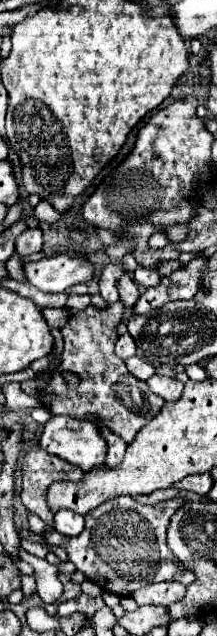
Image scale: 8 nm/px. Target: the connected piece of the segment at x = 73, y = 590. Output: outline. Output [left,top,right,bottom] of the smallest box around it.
[59,573,81,597]

